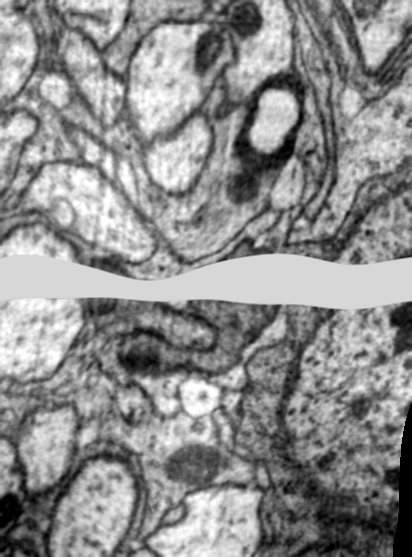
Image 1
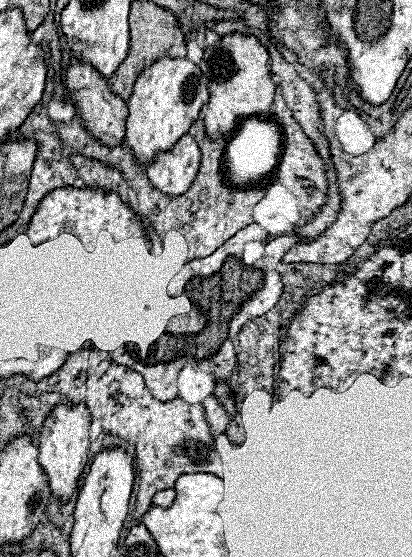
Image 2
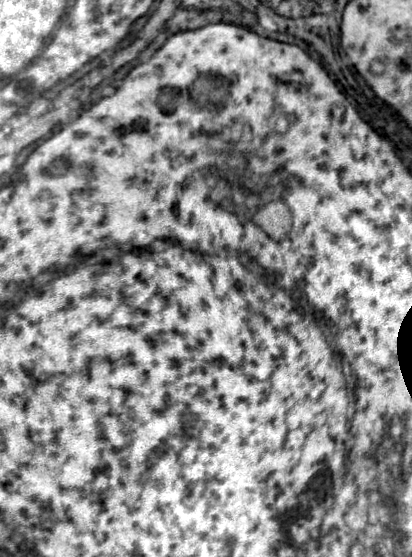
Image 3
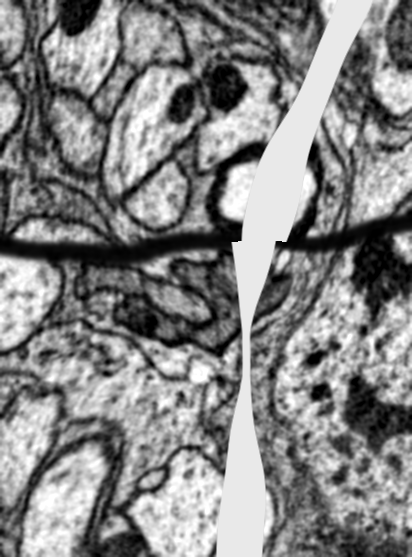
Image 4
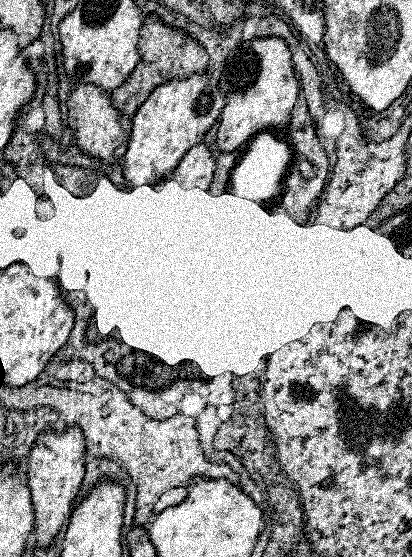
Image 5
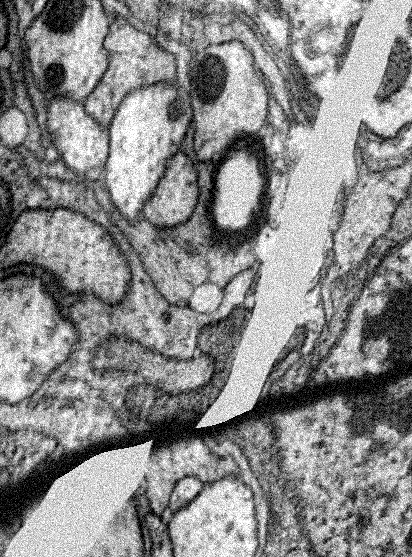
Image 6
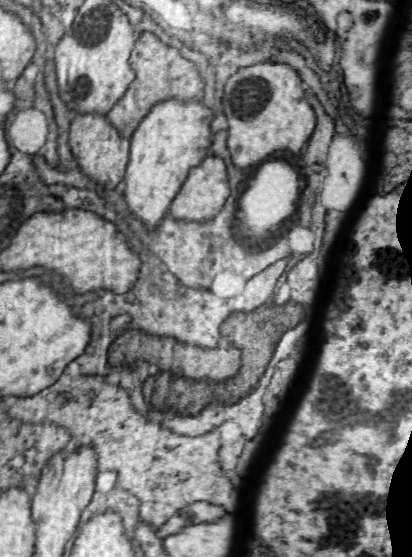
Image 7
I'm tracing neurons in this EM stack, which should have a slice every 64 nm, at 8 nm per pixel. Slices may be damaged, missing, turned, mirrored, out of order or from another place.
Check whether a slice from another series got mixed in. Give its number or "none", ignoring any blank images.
3

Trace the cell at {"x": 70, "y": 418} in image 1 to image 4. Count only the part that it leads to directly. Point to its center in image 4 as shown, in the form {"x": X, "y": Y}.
{"x": 22, "y": 436}

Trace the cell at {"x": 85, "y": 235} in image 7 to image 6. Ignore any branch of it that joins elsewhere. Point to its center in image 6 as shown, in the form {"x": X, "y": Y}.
{"x": 78, "y": 253}

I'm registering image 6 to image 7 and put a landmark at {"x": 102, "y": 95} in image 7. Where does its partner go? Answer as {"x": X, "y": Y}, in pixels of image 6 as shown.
{"x": 75, "y": 91}

